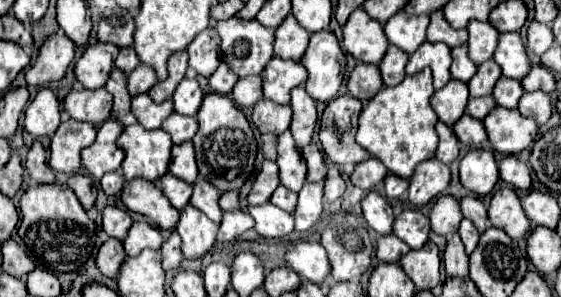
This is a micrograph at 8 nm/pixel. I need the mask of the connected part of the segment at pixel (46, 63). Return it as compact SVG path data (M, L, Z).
M56 32L48 36L38 50L36 62L26 70L26 82L34 86L44 86L52 80L64 78L72 58L74 42L66 34Z

